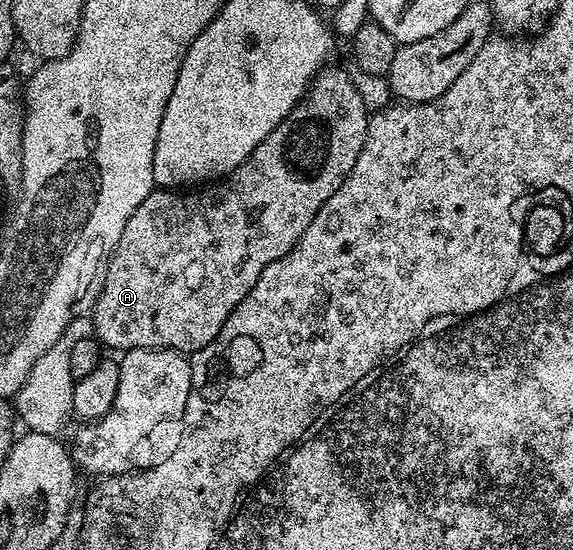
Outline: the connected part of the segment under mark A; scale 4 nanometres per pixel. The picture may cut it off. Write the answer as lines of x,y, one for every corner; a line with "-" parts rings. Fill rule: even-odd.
322,69
321,73
314,78
309,91
299,100
296,108
279,123
275,132
271,132
267,140
263,140
263,144
259,144
259,148
255,148
255,152
251,152
251,156
247,156
247,160
243,160
243,164
239,164
231,173
196,192
174,192
169,188
155,188
147,196
147,200
143,200
143,204
135,208
131,220
127,220
119,244
109,255
109,261
103,271
103,281
95,294
91,311
94,330
92,333
102,347
109,349
110,346
111,349
117,350
116,352
135,348
151,348
152,350
179,350
186,356
193,355
197,350
211,344
215,336
219,336
227,316
231,316
231,312
244,300
247,292
255,288
263,268
267,268
267,264
279,260
287,252
291,252
291,248
295,248
303,232
307,232
309,226
317,221
319,208
323,208
323,204
331,200
331,196
340,188
343,180
347,180
351,168
355,168
355,160
359,160
359,152
363,152
363,144
367,140
369,131
370,111
365,110
365,102
361,99
361,94
357,91
352,76
345,70
329,69

